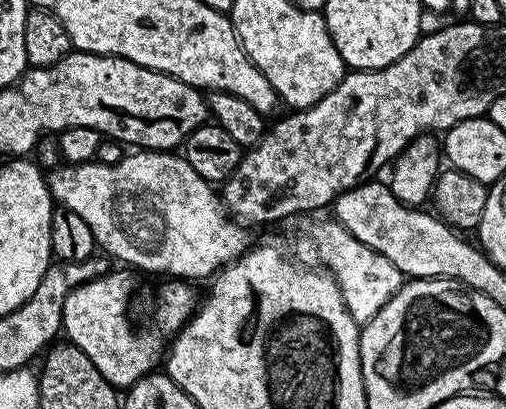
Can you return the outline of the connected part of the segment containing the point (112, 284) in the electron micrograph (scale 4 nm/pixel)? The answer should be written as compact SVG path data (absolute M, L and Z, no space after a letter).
M111 271L76 287L64 299L62 329L65 340L74 345L104 375L109 385L119 391L129 390L147 373L155 372L164 361L162 337L154 329L142 329L137 333L130 322L130 296L134 293L134 281L126 273Z

